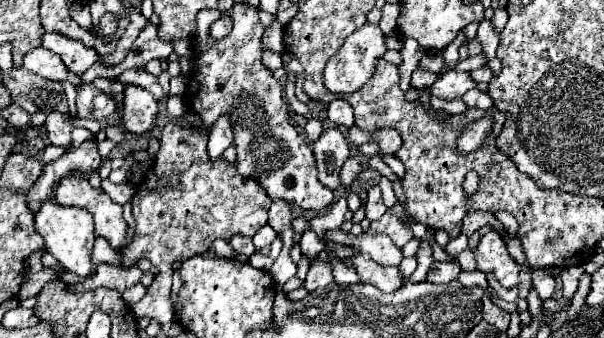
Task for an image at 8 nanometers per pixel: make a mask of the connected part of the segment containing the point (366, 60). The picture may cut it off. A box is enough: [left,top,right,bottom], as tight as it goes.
[323,24,385,94]

